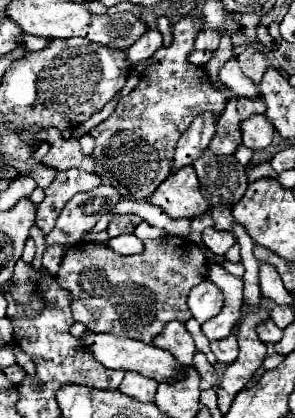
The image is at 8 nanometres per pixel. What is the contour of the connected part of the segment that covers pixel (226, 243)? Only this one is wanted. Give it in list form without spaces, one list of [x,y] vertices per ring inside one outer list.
[[[206,228],[202,232],[202,240],[216,256],[224,256],[226,250],[236,242],[232,232],[222,232],[222,230],[216,230],[216,228]]]

